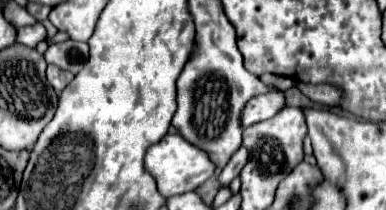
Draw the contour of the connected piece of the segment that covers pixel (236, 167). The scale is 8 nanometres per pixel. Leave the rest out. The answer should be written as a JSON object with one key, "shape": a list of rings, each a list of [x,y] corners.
{"shape":[[[240,148],[240,150],[230,158],[230,162],[222,168],[222,172],[220,172],[220,176],[218,176],[218,182],[220,182],[222,188],[228,188],[228,184],[240,174],[242,166],[246,164],[246,158],[248,158],[246,148]]]}

